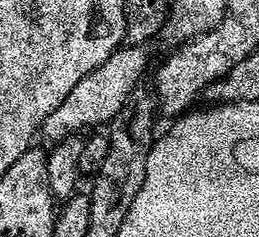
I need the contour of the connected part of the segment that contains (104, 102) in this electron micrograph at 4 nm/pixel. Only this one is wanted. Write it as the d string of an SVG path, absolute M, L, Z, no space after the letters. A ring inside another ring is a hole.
M124 44L114 50L89 76L81 76L76 86L69 91L69 96L49 112L49 116L43 121L41 127L42 137L52 138L52 143L62 142L68 134L86 131L86 126L99 128L110 122L112 118L121 113L128 105L127 97L135 90L135 85L143 78L147 70L147 54L143 46ZM101 125L101 126L99 126Z

